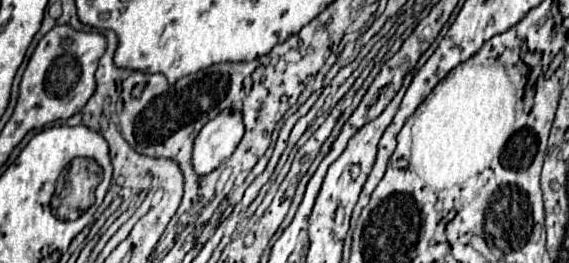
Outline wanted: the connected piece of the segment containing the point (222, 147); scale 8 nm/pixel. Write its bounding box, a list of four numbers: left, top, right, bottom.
[193,110,243,176]

